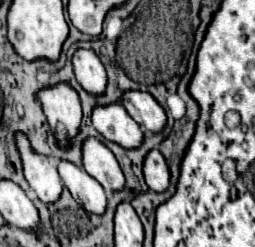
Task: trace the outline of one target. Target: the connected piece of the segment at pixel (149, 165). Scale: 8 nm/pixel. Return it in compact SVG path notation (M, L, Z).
M152 148L146 154L144 164L142 164L142 174L144 174L144 180L150 190L154 190L154 192L166 190L168 180L170 180L170 172L168 172L164 156L156 148Z

